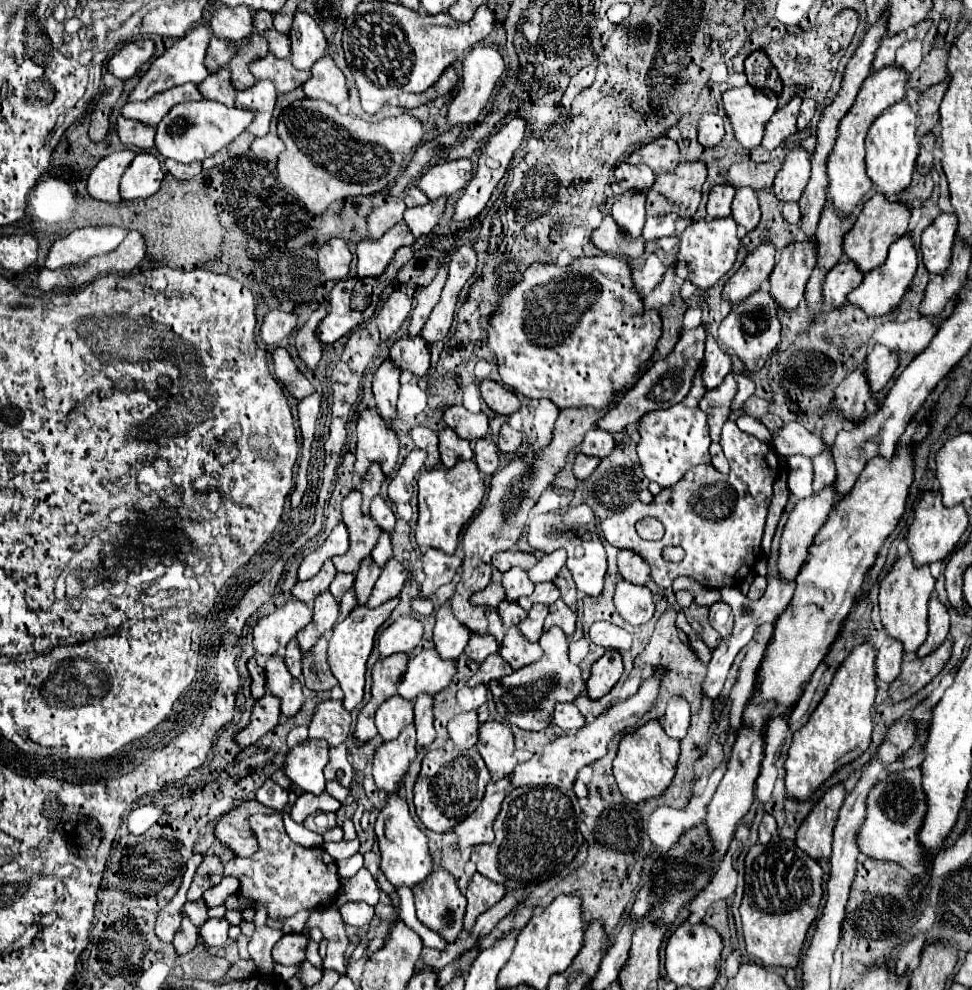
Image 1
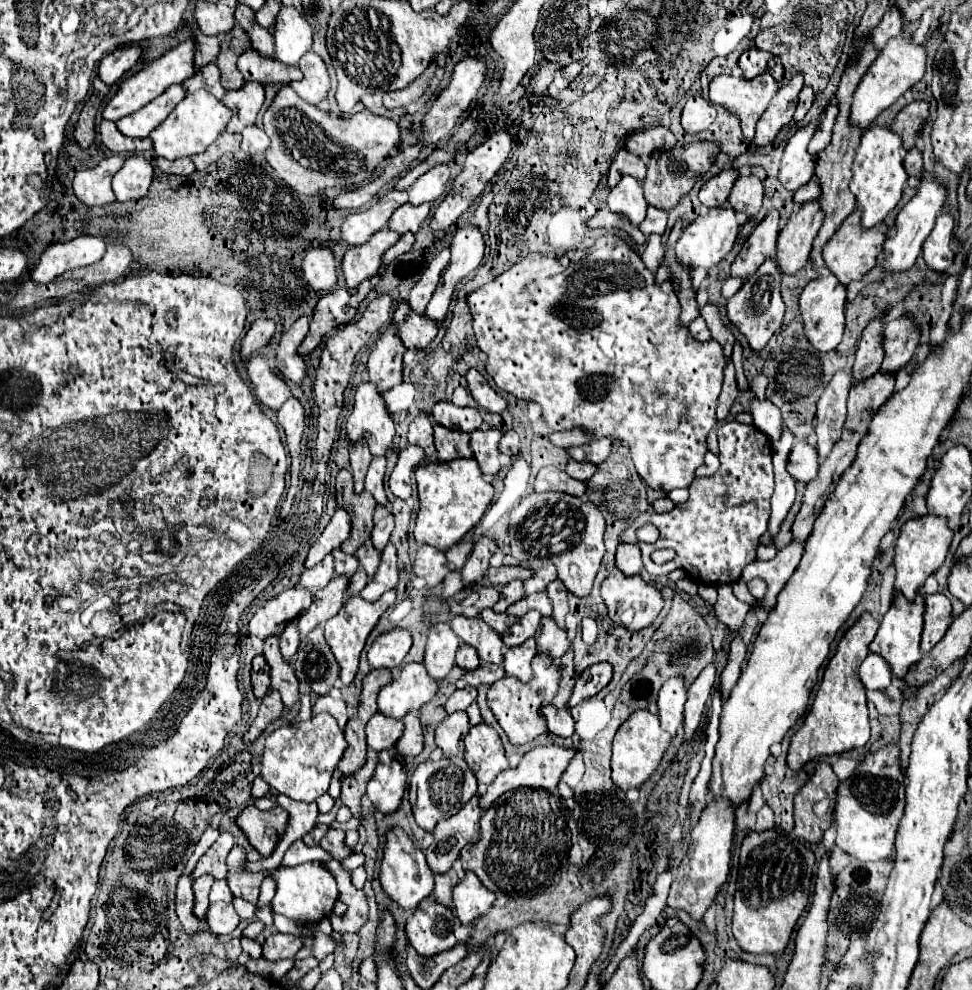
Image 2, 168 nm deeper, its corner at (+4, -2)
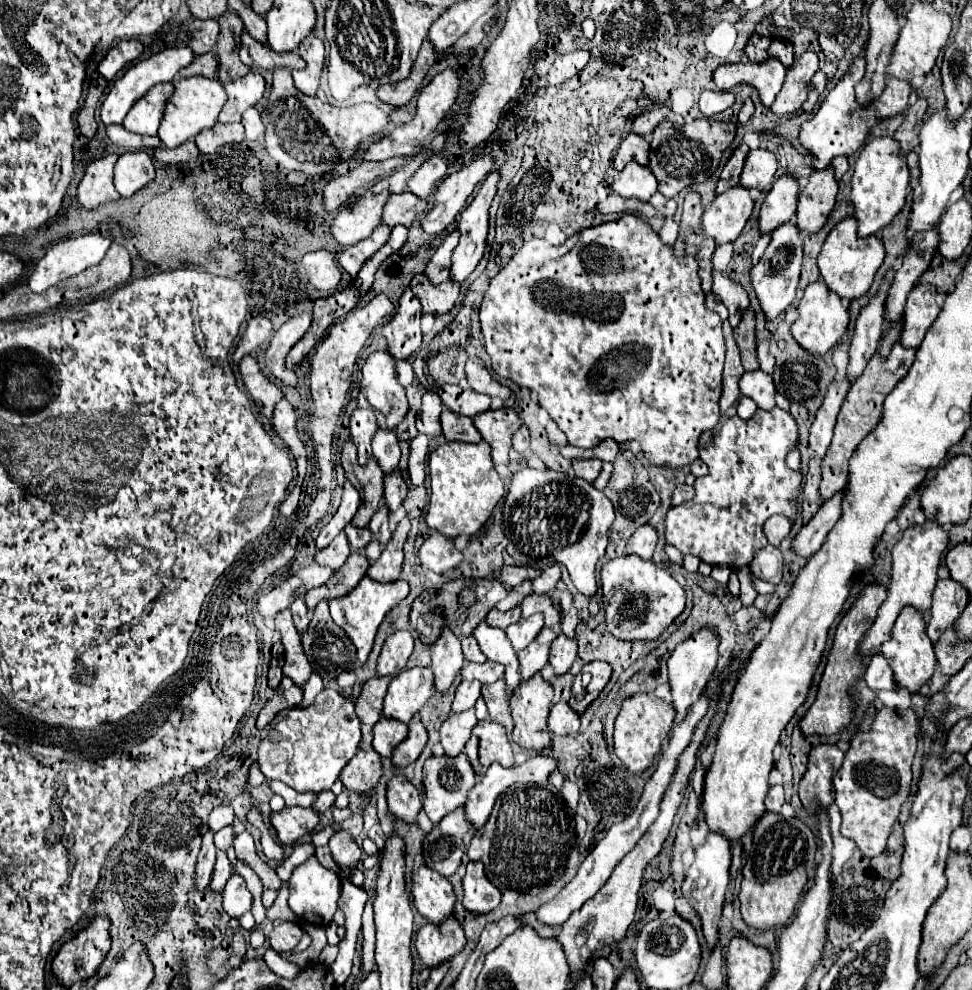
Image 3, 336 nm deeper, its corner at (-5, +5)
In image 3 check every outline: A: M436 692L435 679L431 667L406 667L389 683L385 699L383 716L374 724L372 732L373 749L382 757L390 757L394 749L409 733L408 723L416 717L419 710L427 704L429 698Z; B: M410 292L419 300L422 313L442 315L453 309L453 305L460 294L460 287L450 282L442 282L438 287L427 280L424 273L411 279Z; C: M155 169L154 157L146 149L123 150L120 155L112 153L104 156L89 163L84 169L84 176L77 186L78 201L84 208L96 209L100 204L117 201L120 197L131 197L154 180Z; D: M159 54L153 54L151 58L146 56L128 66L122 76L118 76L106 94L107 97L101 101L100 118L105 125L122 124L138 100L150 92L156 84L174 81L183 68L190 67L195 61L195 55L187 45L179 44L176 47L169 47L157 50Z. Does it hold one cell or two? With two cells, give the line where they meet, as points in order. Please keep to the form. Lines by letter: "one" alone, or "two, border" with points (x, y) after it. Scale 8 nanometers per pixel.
A: two, border (384, 715), (399, 719), (407, 724)
B: one
C: two, border (119, 155), (113, 167), (113, 185), (120, 196)
D: one

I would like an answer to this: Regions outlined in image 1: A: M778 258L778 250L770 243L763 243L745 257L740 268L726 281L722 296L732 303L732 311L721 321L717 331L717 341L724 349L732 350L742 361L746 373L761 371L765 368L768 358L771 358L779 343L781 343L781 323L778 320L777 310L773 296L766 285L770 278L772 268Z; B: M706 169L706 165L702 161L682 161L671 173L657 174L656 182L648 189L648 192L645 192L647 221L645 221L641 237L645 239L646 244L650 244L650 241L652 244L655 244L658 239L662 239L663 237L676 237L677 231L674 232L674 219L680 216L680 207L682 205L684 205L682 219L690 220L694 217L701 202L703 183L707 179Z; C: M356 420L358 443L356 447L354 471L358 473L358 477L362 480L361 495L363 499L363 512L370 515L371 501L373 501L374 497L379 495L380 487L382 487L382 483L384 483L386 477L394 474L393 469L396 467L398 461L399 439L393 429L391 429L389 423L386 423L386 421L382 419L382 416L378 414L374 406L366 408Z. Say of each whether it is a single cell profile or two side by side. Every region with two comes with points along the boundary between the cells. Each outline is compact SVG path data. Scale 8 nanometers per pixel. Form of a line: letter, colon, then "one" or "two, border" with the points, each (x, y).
A: two, border (764, 286), (761, 286), (732, 306)
B: two, border (676, 216), (673, 213), (669, 213), (647, 218)
C: two, border (387, 475), (374, 462), (366, 470), (362, 480)

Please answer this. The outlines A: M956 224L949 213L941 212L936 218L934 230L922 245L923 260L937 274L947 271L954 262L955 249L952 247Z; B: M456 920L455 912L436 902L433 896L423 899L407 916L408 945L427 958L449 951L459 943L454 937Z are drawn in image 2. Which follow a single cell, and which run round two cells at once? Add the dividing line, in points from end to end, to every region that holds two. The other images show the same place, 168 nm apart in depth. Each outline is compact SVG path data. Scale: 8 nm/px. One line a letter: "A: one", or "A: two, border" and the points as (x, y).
A: one
B: one

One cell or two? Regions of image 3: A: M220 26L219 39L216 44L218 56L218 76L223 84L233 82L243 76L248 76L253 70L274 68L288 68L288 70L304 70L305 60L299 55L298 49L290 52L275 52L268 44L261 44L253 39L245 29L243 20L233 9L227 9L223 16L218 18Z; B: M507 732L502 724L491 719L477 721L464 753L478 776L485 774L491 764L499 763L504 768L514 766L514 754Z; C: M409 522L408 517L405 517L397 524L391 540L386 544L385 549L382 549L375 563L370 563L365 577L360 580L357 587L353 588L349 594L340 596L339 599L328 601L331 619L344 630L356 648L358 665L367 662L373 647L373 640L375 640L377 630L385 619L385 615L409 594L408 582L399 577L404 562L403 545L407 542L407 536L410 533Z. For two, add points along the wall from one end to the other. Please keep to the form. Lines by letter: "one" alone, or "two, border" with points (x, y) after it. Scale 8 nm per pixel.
A: two, border (246, 31), (239, 39), (240, 48), (238, 54), (239, 58), (252, 70)
B: one
C: two, border (366, 575), (380, 583), (400, 579)

